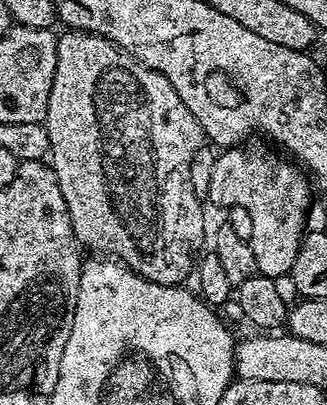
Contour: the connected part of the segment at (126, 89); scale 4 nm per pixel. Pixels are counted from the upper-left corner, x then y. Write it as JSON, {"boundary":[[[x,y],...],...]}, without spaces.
{"boundary":[[[61,31],[57,42],[57,70],[54,73],[43,125],[50,134],[50,163],[58,178],[62,198],[66,198],[66,210],[72,219],[72,229],[77,241],[85,249],[93,248],[96,251],[93,253],[107,254],[119,260],[125,268],[137,272],[150,282],[183,285],[184,279],[187,276],[189,279],[193,271],[194,261],[201,251],[200,243],[204,240],[204,212],[200,209],[202,200],[194,194],[194,186],[190,186],[190,162],[194,162],[194,154],[205,143],[206,137],[198,118],[194,118],[194,114],[186,110],[182,98],[178,98],[178,93],[175,92],[174,86],[170,86],[168,79],[139,64],[133,56],[114,46],[104,36],[95,36],[89,32]]]}

